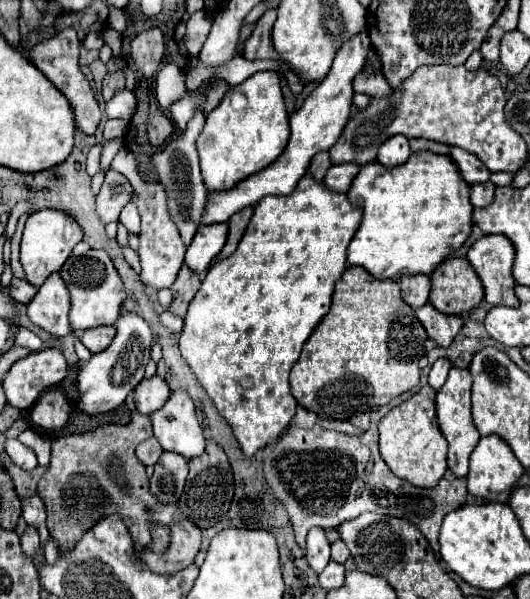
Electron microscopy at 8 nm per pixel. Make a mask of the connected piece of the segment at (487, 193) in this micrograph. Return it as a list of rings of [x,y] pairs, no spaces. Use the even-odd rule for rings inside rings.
[[[491,181],[479,183],[479,185],[471,185],[471,203],[475,207],[489,205],[491,199],[493,199],[493,191],[495,191],[495,185]]]

